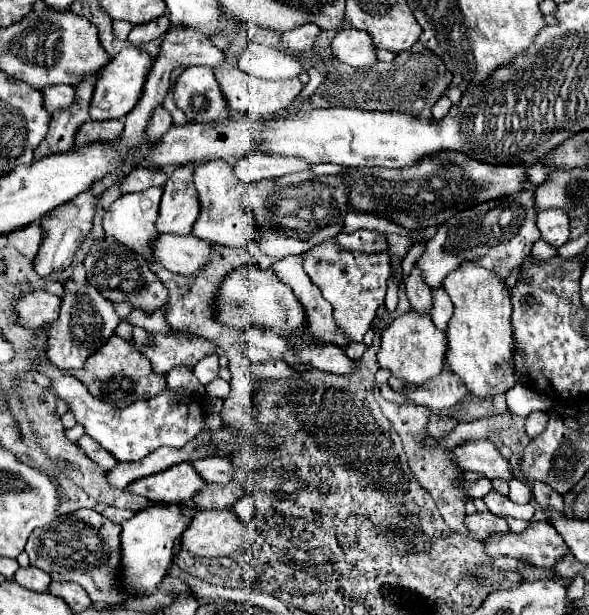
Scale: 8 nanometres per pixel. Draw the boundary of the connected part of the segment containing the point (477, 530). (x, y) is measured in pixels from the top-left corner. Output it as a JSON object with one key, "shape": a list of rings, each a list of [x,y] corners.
{"shape":[[[474,512],[470,516],[466,516],[466,528],[470,532],[470,536],[474,540],[484,540],[486,534],[492,534],[492,532],[508,532],[508,524],[504,518],[492,514],[492,512]]]}

